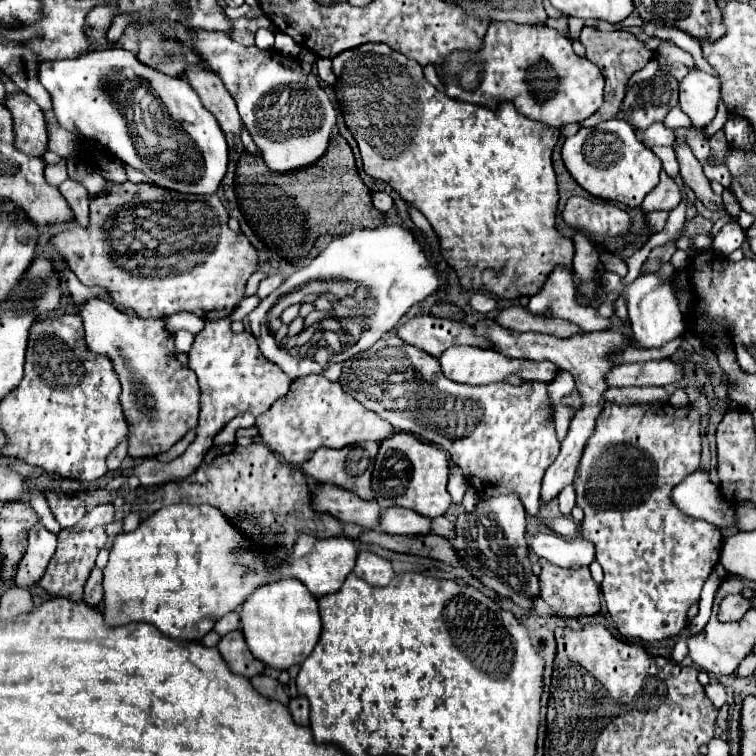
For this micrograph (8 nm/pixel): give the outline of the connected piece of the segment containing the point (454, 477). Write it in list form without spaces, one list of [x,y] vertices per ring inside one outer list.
[[[450,474],[448,492],[450,492],[450,496],[452,496],[452,500],[454,500],[456,504],[460,504],[460,502],[462,502],[464,486],[468,486],[468,484],[466,484],[466,480],[464,480],[464,476],[462,476],[462,474]]]

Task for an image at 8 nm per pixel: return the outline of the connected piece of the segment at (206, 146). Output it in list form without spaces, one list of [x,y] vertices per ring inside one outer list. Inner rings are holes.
[[[96,50],[74,60],[44,62],[38,68],[38,78],[50,92],[54,114],[66,130],[100,144],[118,160],[150,176],[162,188],[184,194],[214,194],[218,190],[228,166],[226,138],[216,118],[202,106],[192,86],[188,86],[188,80],[164,76],[140,64],[136,56],[126,50]],[[136,76],[148,80],[152,92],[160,96],[158,114],[150,116],[148,122],[144,118],[126,120],[124,112],[102,92],[102,86],[112,84],[112,80],[136,80]]]

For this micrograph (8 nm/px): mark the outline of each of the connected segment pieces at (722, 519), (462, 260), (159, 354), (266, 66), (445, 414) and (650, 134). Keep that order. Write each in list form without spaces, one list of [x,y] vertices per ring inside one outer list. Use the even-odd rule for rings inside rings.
[[[702,468],[690,474],[672,490],[672,500],[692,518],[706,520],[718,528],[736,526],[734,508],[724,500],[720,488],[710,482],[708,474]]]
[[[364,44],[360,48],[346,50],[346,52],[338,54],[336,58],[332,58],[332,68],[334,68],[334,74],[338,76],[338,82],[334,84],[336,98],[340,102],[346,126],[352,132],[354,140],[358,142],[360,156],[364,162],[364,172],[372,178],[378,178],[378,180],[390,184],[408,204],[416,206],[428,218],[428,222],[430,222],[430,226],[432,226],[432,230],[440,242],[442,258],[458,274],[458,280],[460,280],[464,292],[488,290],[490,294],[506,298],[506,300],[512,300],[518,296],[534,296],[542,290],[546,278],[554,272],[556,266],[566,266],[568,270],[572,270],[574,244],[570,238],[564,238],[556,230],[556,210],[558,210],[560,196],[558,196],[558,188],[556,188],[556,174],[552,168],[552,150],[558,142],[560,130],[546,126],[546,124],[540,124],[540,122],[534,122],[534,120],[528,120],[526,116],[518,114],[510,102],[500,104],[498,110],[492,112],[492,110],[482,108],[482,106],[452,100],[444,92],[438,92],[434,86],[430,86],[426,82],[422,66],[418,62],[406,58],[400,52],[394,52],[386,44]]]
[[[88,300],[80,308],[84,318],[86,344],[94,354],[102,354],[114,364],[122,392],[120,404],[130,428],[128,456],[152,458],[174,446],[184,434],[198,424],[200,414],[200,388],[196,374],[188,368],[188,356],[176,352],[174,334],[166,328],[164,318],[138,318],[126,316],[106,300]],[[142,392],[154,396],[152,408],[140,398]]]
[[[176,24],[174,30],[178,40],[196,50],[222,78],[226,90],[236,100],[246,130],[272,172],[284,174],[308,168],[324,156],[338,112],[320,86],[318,76],[304,74],[298,58],[284,56],[276,50],[242,46],[222,32],[188,32],[180,24]]]
[[[388,332],[376,344],[388,344],[388,358],[358,358],[342,362],[342,374],[338,378],[344,392],[364,404],[370,412],[390,420],[396,430],[416,434],[418,438],[444,448],[454,464],[470,480],[472,488],[480,496],[516,494],[524,502],[524,510],[530,516],[540,514],[540,484],[546,468],[556,460],[560,442],[554,432],[554,410],[546,384],[524,382],[522,386],[510,386],[506,382],[494,382],[484,386],[468,386],[448,380],[440,372],[440,362],[428,352],[408,346],[394,332]]]
[[[662,122],[660,124],[650,124],[644,134],[642,134],[642,142],[652,148],[652,146],[672,146],[676,140],[674,130],[666,128]]]

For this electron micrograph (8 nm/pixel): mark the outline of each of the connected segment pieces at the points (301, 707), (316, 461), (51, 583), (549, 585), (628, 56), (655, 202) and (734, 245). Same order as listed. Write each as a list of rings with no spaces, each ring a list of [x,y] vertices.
[[[304,696],[292,698],[290,704],[288,704],[288,708],[290,708],[292,718],[296,720],[296,724],[300,724],[300,726],[308,726],[308,724],[310,724],[310,722],[308,722],[308,712],[310,712],[310,708],[308,708],[308,700],[306,700]]]
[[[368,440],[366,446],[344,446],[340,450],[332,450],[332,448],[320,448],[314,452],[314,456],[302,464],[302,470],[306,472],[306,476],[310,476],[316,482],[332,482],[336,486],[348,488],[352,492],[356,492],[360,498],[364,500],[372,500],[372,464],[376,460],[376,448],[380,448],[380,442],[372,442]]]
[[[104,504],[104,506],[96,506],[92,508],[84,518],[82,518],[82,524],[80,526],[74,526],[74,528],[64,528],[60,534],[58,534],[58,548],[56,548],[56,554],[52,556],[50,564],[48,564],[48,570],[46,574],[40,578],[40,588],[44,588],[46,592],[50,594],[56,594],[56,596],[62,596],[62,598],[68,598],[68,600],[74,600],[74,602],[80,602],[82,600],[82,594],[84,594],[84,586],[86,586],[86,580],[94,568],[94,562],[96,562],[96,556],[98,552],[104,548],[106,544],[106,526],[114,520],[114,506],[112,504]]]
[[[542,558],[540,564],[542,564],[542,574],[540,574],[542,600],[554,610],[556,616],[580,618],[580,616],[594,616],[600,612],[600,586],[592,580],[588,568],[578,568],[578,570],[560,568]]]
[[[584,28],[582,34],[580,34],[580,42],[584,44],[586,48],[586,56],[592,64],[596,64],[606,80],[606,88],[604,88],[604,104],[598,108],[596,114],[592,114],[590,118],[582,120],[580,126],[586,126],[586,128],[592,128],[596,126],[598,122],[604,122],[604,120],[610,120],[610,118],[616,118],[620,114],[620,104],[624,100],[624,92],[626,92],[626,82],[628,78],[642,70],[654,56],[654,52],[650,52],[646,48],[644,42],[640,42],[638,38],[634,38],[630,32],[600,32],[600,30],[594,30],[594,28]]]
[[[660,172],[660,184],[644,198],[642,208],[644,212],[652,212],[652,210],[672,210],[680,204],[680,188],[678,184],[666,174]]]
[[[732,220],[732,222],[724,224],[722,230],[714,236],[712,248],[714,248],[714,252],[718,252],[722,256],[728,256],[730,252],[734,252],[742,246],[744,238],[746,238],[746,232],[740,228],[740,224],[736,220]]]

